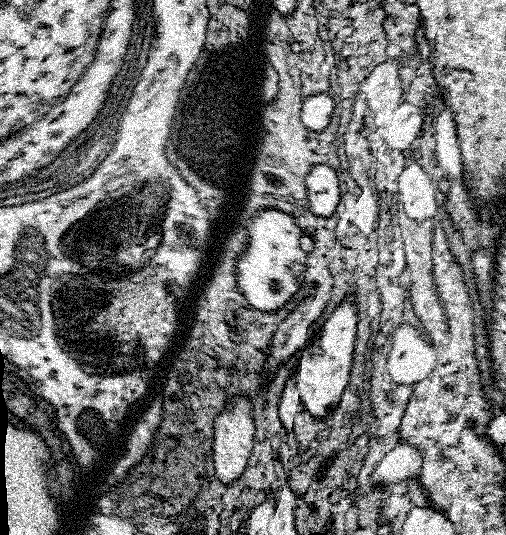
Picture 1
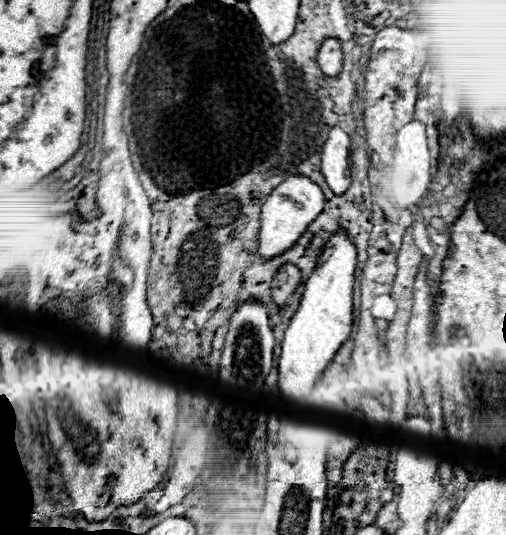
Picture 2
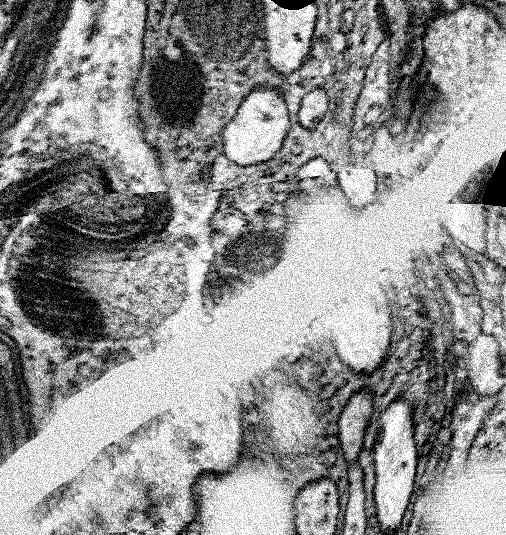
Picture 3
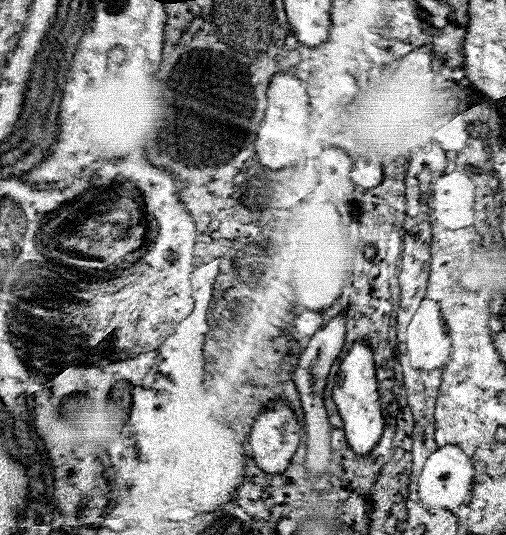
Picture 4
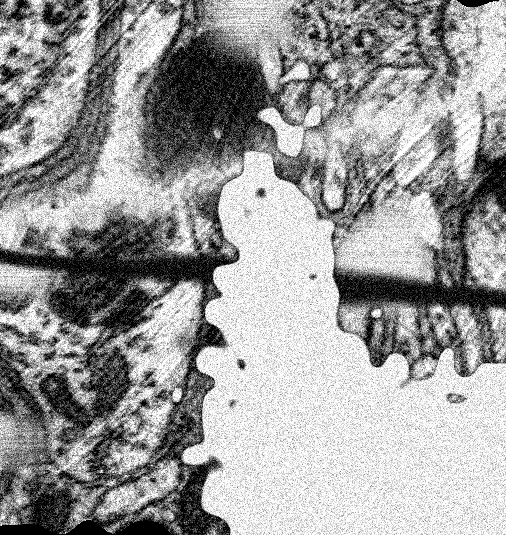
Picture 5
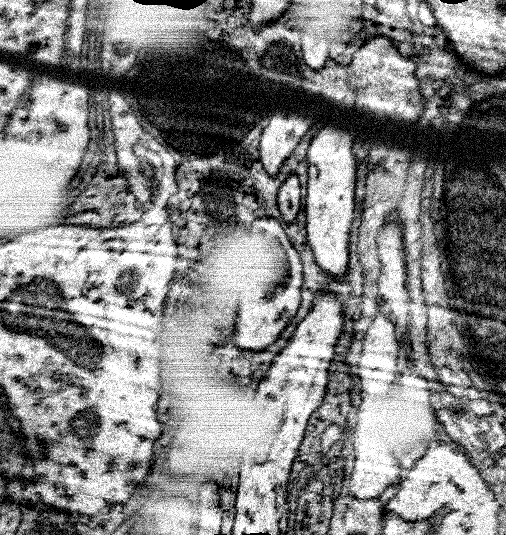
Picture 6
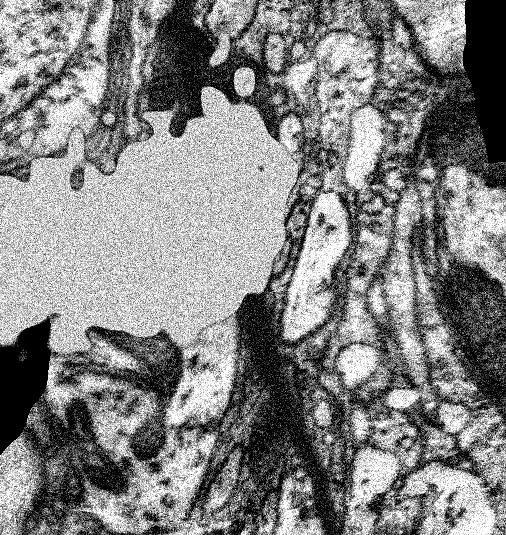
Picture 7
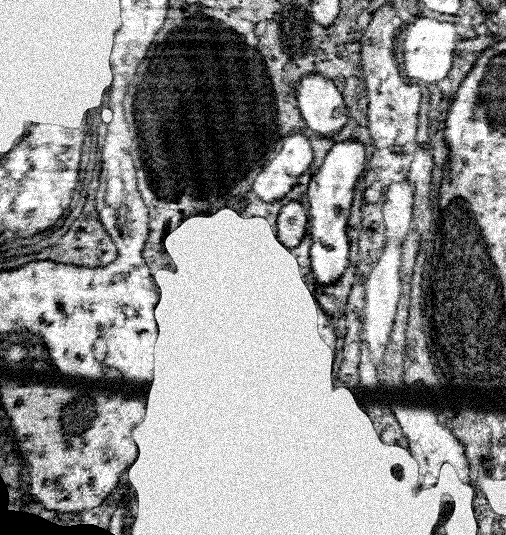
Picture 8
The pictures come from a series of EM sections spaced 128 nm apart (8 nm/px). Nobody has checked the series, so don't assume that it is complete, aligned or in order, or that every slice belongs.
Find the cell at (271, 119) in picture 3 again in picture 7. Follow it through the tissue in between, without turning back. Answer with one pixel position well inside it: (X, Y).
(229, 13)

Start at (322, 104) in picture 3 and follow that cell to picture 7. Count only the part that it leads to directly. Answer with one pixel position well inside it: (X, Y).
(275, 54)

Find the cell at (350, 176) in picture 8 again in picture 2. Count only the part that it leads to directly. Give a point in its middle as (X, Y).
(324, 319)

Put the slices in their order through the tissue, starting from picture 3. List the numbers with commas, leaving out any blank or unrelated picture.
3, 4, 1, 5, 2, 7, 6, 8

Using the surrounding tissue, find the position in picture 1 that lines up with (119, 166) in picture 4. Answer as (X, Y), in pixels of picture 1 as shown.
(147, 164)

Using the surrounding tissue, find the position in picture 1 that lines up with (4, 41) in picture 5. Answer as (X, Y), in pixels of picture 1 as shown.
(41, 58)

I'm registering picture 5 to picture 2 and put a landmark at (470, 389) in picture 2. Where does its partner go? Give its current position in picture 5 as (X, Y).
(477, 353)

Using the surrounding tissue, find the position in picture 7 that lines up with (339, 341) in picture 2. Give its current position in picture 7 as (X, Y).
(334, 328)

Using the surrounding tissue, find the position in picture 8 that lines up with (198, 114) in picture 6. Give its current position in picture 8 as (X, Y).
(192, 162)

